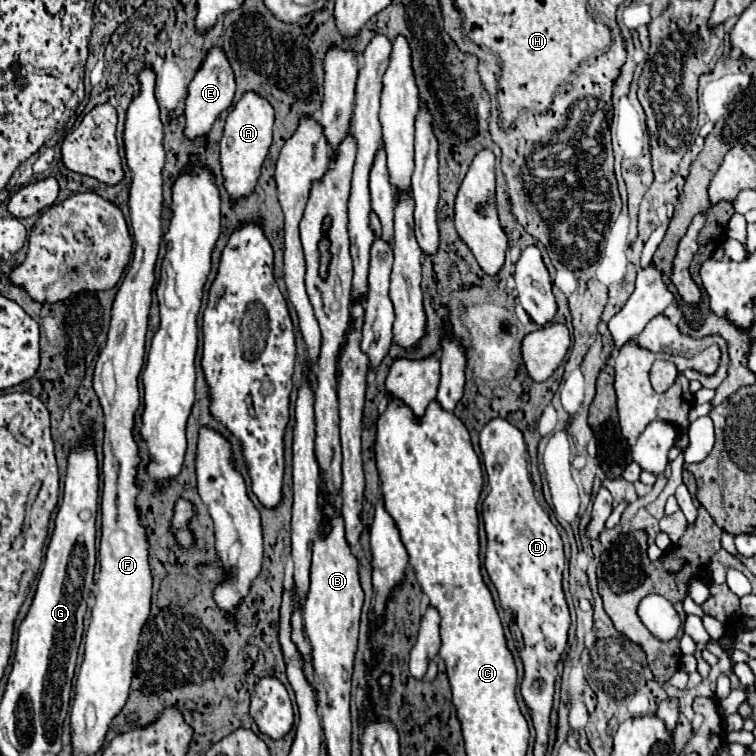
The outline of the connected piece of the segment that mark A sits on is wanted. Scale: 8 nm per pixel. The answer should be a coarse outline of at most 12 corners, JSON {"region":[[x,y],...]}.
{"region":[[246,92],[220,140],[224,188],[248,198],[272,144],[274,110]]}

